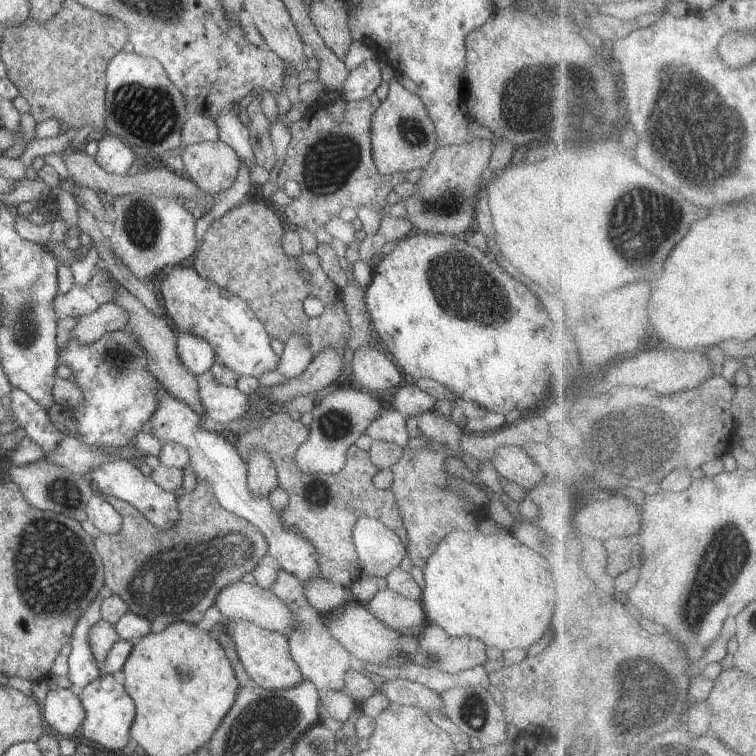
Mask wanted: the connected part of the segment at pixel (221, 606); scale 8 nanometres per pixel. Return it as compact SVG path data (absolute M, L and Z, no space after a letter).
M238 581L225 586L215 598L215 605L224 621L248 621L256 623L266 630L283 632L286 636L291 633L295 625L294 615L290 609L274 593L258 585Z

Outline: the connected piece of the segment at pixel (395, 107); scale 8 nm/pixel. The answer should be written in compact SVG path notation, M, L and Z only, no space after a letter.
M397 80L389 82L388 95L374 111L371 122L371 147L378 172L383 175L407 173L426 168L433 152L440 147L434 121L422 99L406 90Z

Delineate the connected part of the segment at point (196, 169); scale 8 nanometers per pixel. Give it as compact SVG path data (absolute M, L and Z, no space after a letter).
M204 141L184 147L181 152L181 158L185 167L184 176L198 183L206 192L211 195L219 195L228 190L240 172L241 160L239 156L222 141Z

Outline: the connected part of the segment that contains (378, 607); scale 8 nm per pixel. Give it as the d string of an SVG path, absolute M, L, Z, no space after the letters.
M390 588L379 590L366 606L388 628L401 635L405 635L410 628L428 626L422 602L402 596Z

